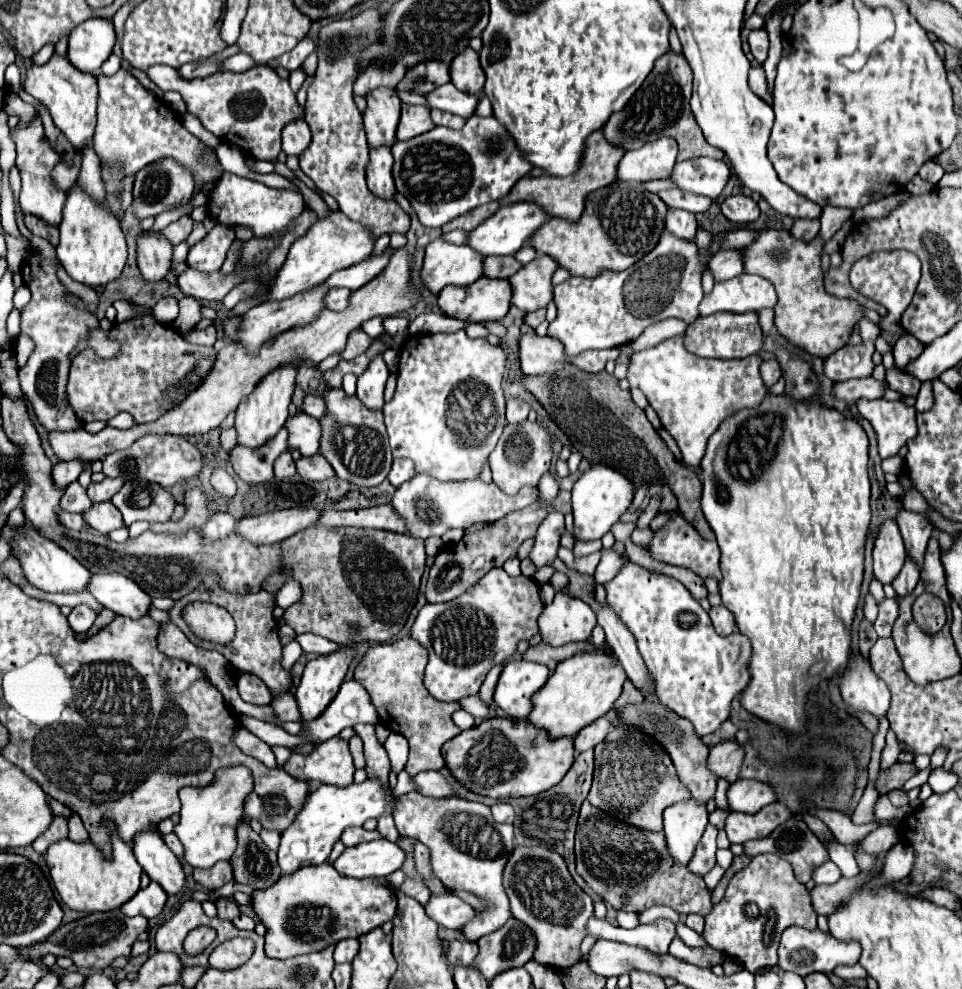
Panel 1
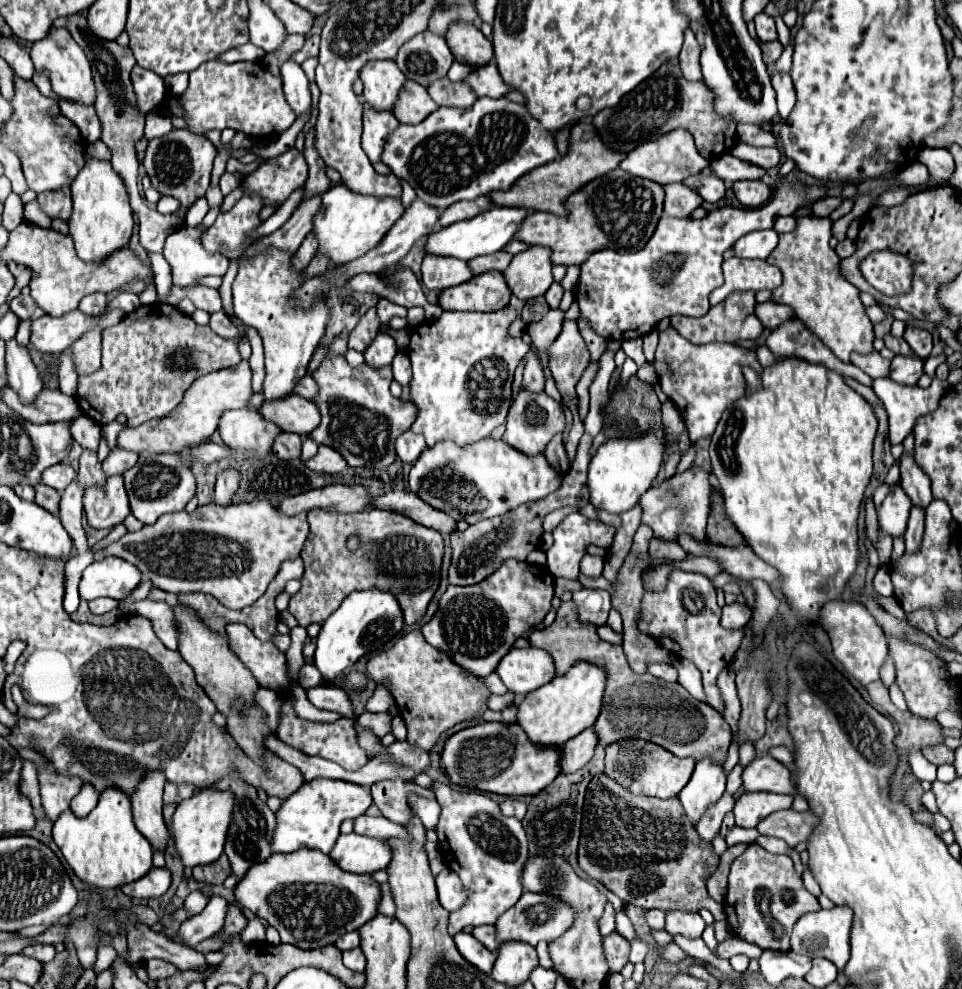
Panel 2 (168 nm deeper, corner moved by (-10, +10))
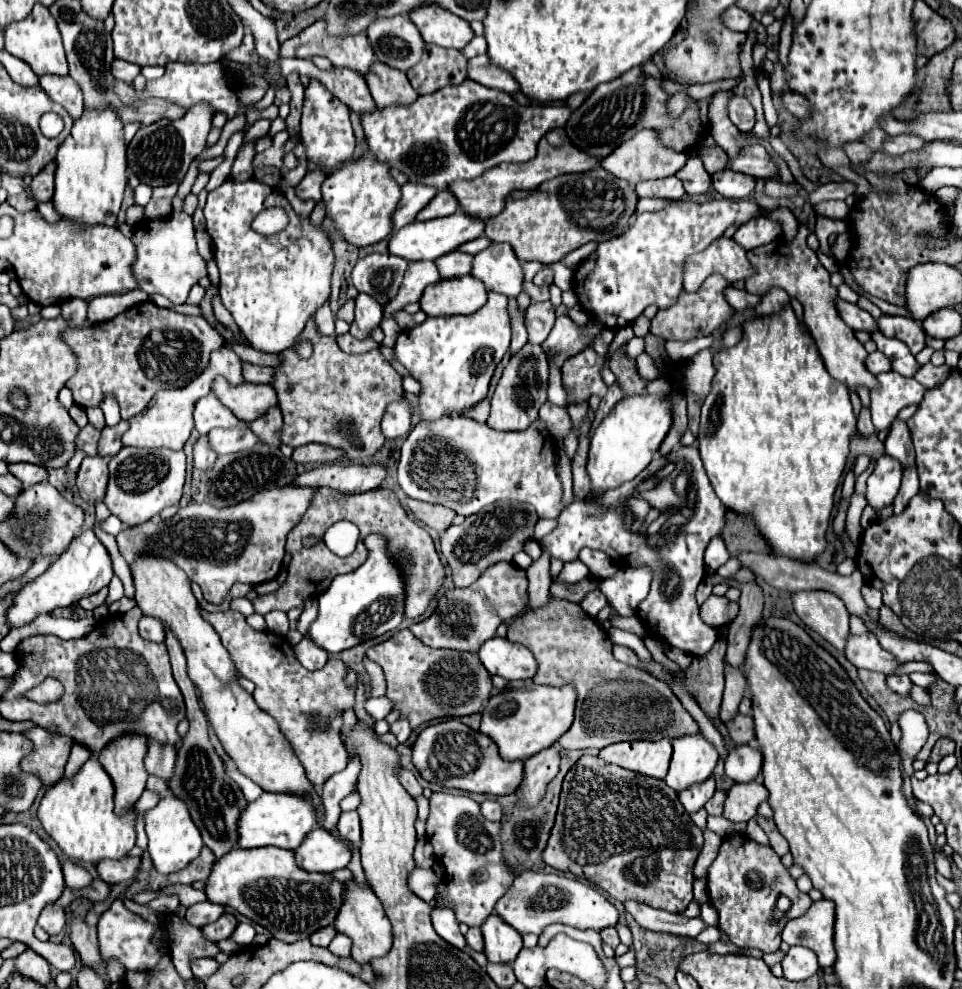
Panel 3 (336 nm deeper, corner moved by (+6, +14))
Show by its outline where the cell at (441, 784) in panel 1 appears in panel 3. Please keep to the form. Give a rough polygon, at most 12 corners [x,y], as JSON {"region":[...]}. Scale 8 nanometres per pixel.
{"region":[[398,718],[390,726],[390,732],[406,742],[410,736],[408,720]]}

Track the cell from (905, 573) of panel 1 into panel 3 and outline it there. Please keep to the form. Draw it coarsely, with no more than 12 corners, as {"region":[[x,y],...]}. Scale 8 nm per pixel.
{"region":[[916,466],[904,470],[902,486],[894,498],[894,514],[906,508],[920,490]]}

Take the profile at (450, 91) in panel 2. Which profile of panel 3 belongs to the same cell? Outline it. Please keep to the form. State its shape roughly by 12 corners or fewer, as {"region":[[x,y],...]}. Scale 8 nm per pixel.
{"region":[[426,44],[424,58],[406,70],[418,94],[466,80],[460,50]]}

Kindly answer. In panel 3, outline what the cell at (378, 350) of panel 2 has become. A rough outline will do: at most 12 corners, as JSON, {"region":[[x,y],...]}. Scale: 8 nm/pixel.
{"region":[[368,294],[355,298],[350,334],[364,340],[382,320],[382,306]]}

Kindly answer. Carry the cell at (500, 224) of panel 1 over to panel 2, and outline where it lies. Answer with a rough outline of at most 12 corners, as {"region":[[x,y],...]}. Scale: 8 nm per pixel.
{"region":[[494,206],[428,236],[426,252],[472,260],[504,250],[526,208]]}

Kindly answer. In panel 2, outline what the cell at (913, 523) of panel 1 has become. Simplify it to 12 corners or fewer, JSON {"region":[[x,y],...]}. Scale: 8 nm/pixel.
{"region":[[904,454],[900,460],[900,486],[912,506],[926,510],[934,500],[930,480]]}

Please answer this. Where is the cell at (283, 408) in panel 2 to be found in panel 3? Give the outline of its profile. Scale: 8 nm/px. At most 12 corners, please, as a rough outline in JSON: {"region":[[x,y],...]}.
{"region":[[216,378],[212,392],[236,418],[254,422],[278,404],[270,384],[232,386]]}

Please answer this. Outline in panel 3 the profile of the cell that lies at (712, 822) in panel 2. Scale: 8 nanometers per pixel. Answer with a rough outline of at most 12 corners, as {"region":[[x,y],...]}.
{"region":[[714,778],[680,792],[686,812],[700,810],[714,794]]}

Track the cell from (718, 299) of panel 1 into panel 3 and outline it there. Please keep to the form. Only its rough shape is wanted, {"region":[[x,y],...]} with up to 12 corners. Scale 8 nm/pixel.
{"region":[[716,238],[684,262],[684,288],[710,274],[730,284],[754,274],[746,250]]}

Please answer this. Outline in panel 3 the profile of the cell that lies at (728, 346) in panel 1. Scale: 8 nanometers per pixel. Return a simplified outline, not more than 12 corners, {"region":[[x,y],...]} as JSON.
{"region":[[720,274],[682,290],[650,320],[650,334],[690,340],[732,316]]}

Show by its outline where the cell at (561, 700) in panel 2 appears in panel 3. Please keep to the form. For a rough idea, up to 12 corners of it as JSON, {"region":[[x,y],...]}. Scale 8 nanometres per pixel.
{"region":[[528,682],[492,696],[480,732],[528,760],[574,720],[576,690]]}

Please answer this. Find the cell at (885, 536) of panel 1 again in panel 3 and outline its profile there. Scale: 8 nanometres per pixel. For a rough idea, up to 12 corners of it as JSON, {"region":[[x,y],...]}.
{"region":[[882,454],[868,478],[874,510],[894,502],[902,466]]}

